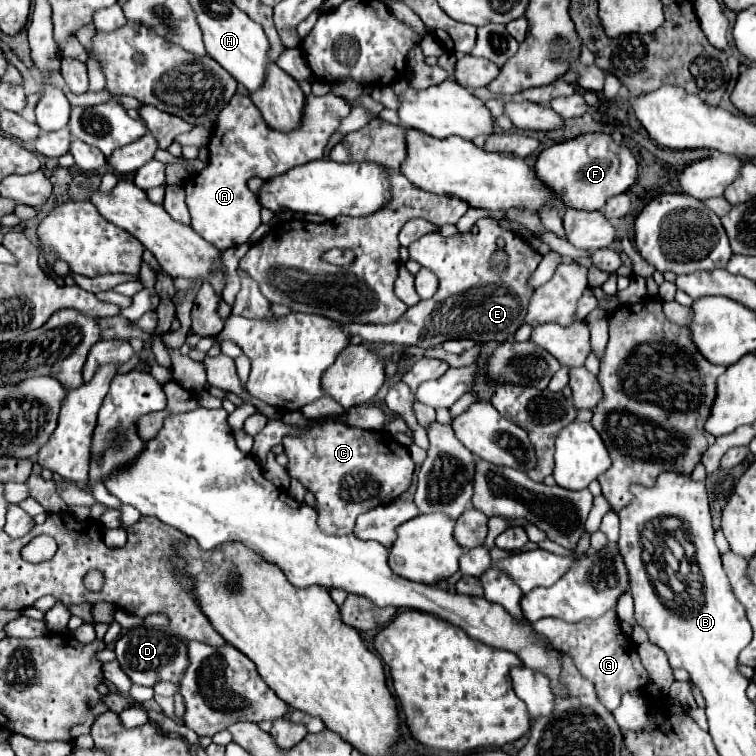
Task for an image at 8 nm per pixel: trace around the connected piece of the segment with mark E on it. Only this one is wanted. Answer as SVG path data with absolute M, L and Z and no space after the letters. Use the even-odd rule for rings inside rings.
M480 219L478 223L478 235L474 233L460 233L458 237L442 237L438 233L428 233L424 237L420 237L418 241L414 241L410 247L408 247L408 253L410 253L410 259L420 263L422 267L430 269L440 285L438 285L438 291L432 299L428 301L420 301L418 305L414 307L408 307L406 313L390 323L390 325L344 325L344 333L346 335L358 335L362 337L364 341L368 343L394 343L394 345L414 345L414 347L420 347L420 349L430 349L430 347L436 347L436 345L442 345L444 341L448 339L472 339L476 343L484 343L484 341L506 341L510 339L516 329L522 325L522 317L526 315L526 309L528 309L528 301L532 297L532 289L526 285L528 277L534 273L534 269L538 267L538 263L542 261L542 255L538 255L536 251L532 251L524 239L520 239L518 235L502 229L494 219ZM502 237L506 241L506 253L510 257L510 267L506 273L498 275L490 269L490 257L492 253L498 249L496 245L496 239Z

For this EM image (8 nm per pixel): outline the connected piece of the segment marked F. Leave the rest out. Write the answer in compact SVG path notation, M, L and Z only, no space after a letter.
M586 133L556 143L538 155L534 169L538 177L550 183L562 201L566 201L566 207L584 211L602 209L610 197L626 193L638 177L638 161L632 151L624 145L616 145L608 133Z

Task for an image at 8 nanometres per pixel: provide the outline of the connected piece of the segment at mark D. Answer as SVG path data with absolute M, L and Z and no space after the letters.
M138 627L128 631L116 641L114 651L122 671L136 685L144 685L144 687L152 687L160 679L178 683L182 677L182 669L186 669L186 643L182 643L176 637L170 637L166 631L156 627Z

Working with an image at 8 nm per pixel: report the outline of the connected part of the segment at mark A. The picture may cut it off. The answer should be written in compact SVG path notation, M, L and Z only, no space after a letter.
M328 93L324 97L306 97L306 125L286 137L274 131L256 105L242 95L234 95L218 115L218 127L210 137L210 163L198 175L184 181L186 205L192 211L192 228L220 251L242 245L262 225L260 203L248 189L250 177L276 177L292 167L322 159L324 147L338 127L338 121L350 113L350 105Z

